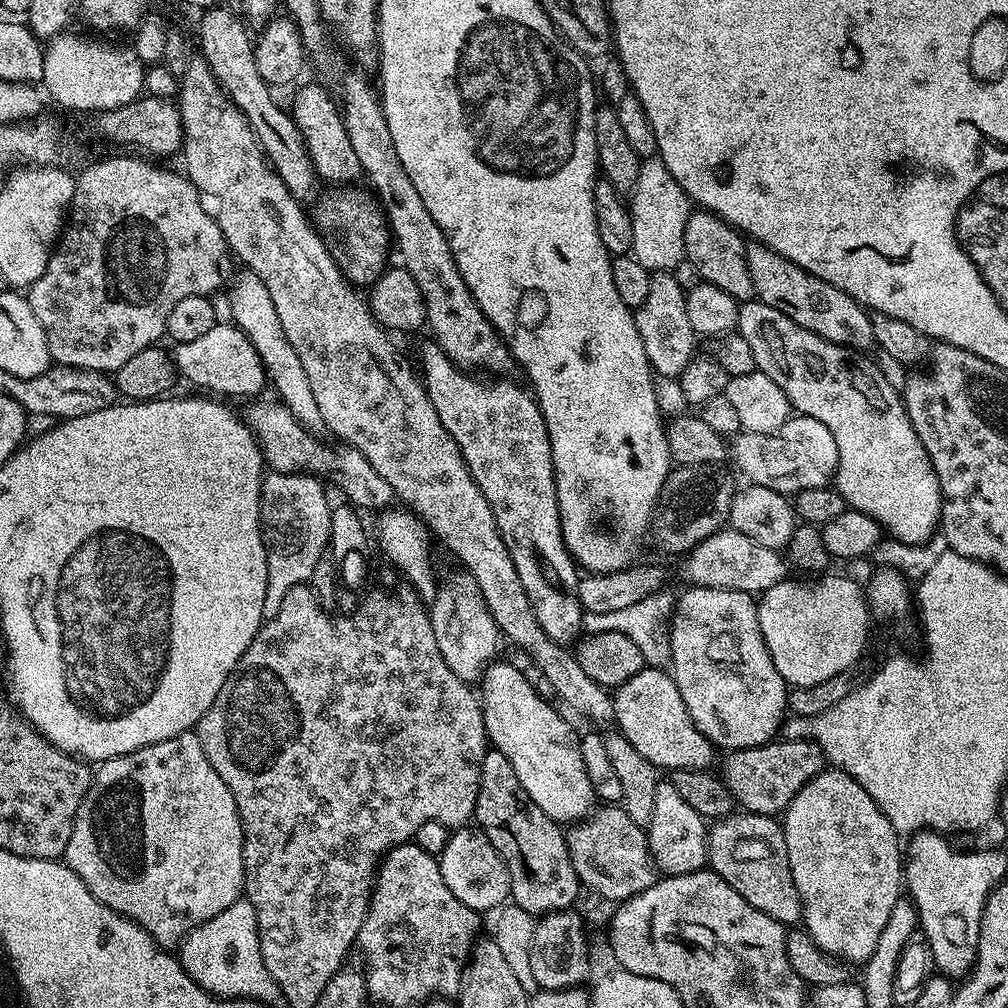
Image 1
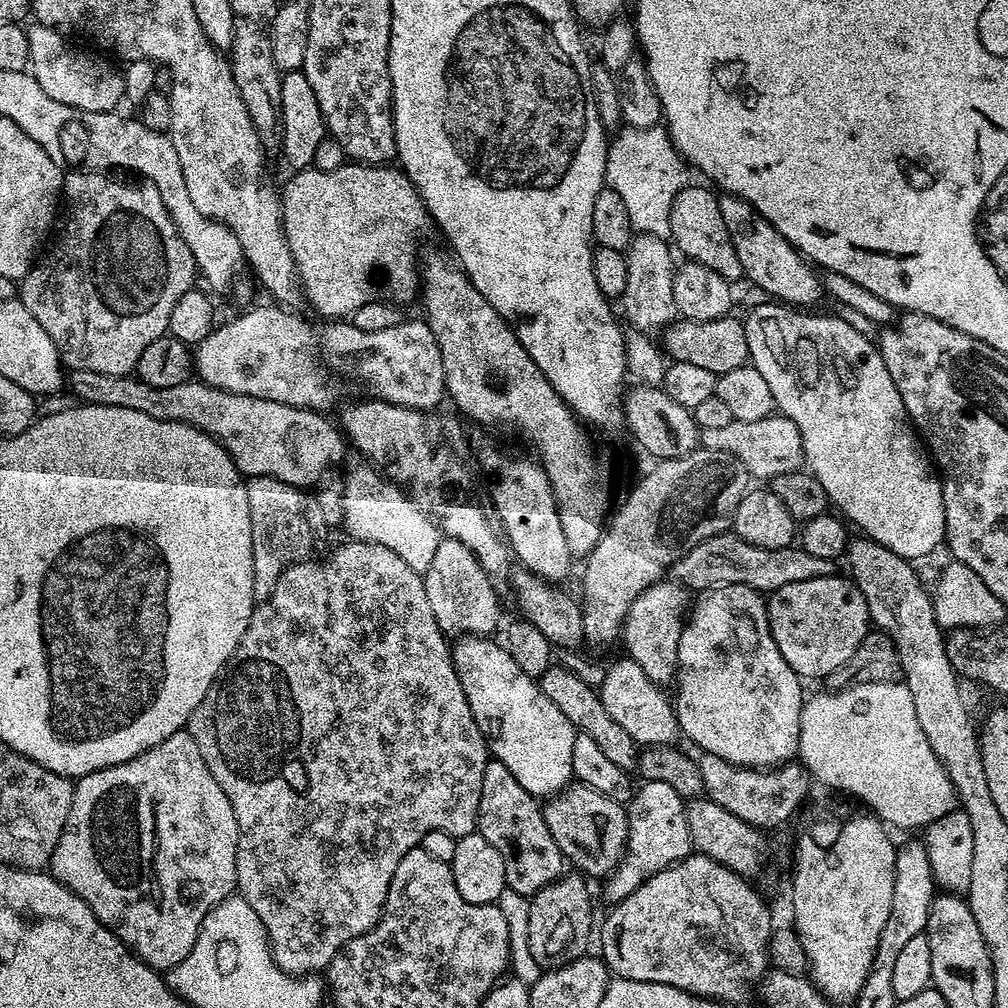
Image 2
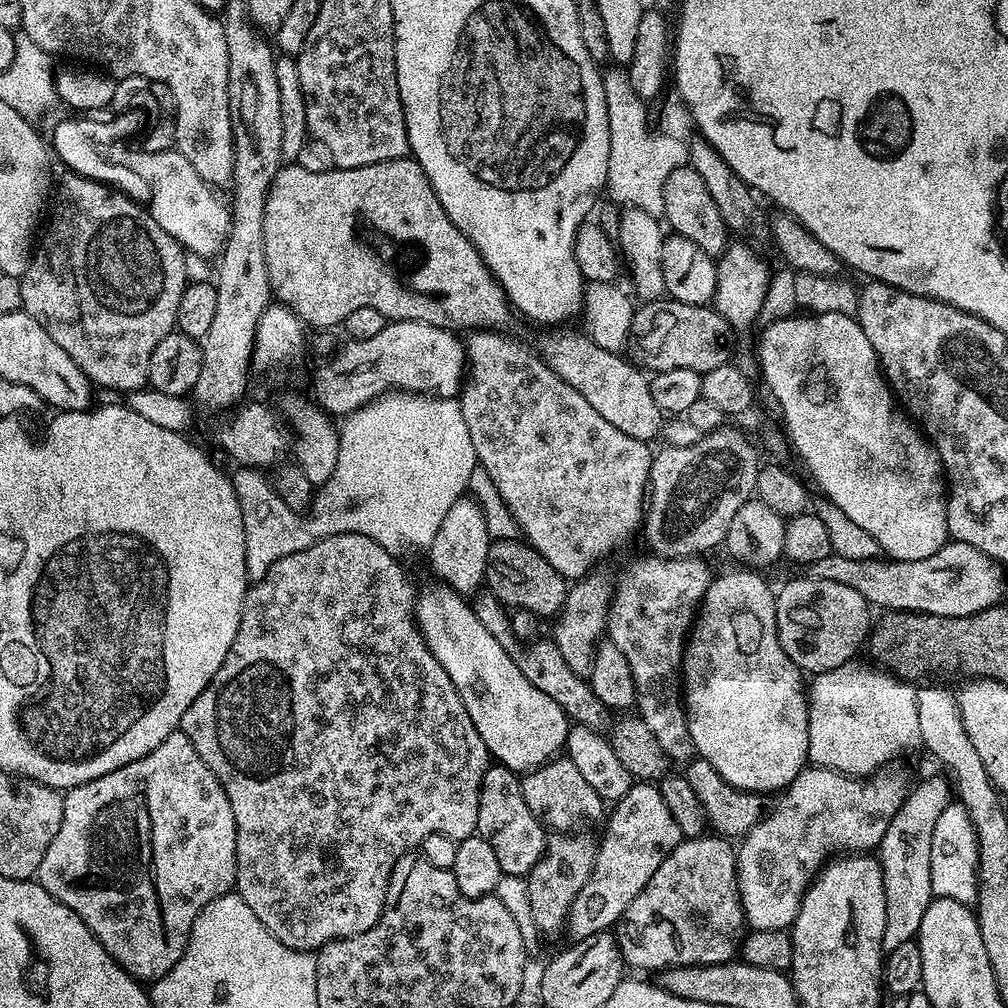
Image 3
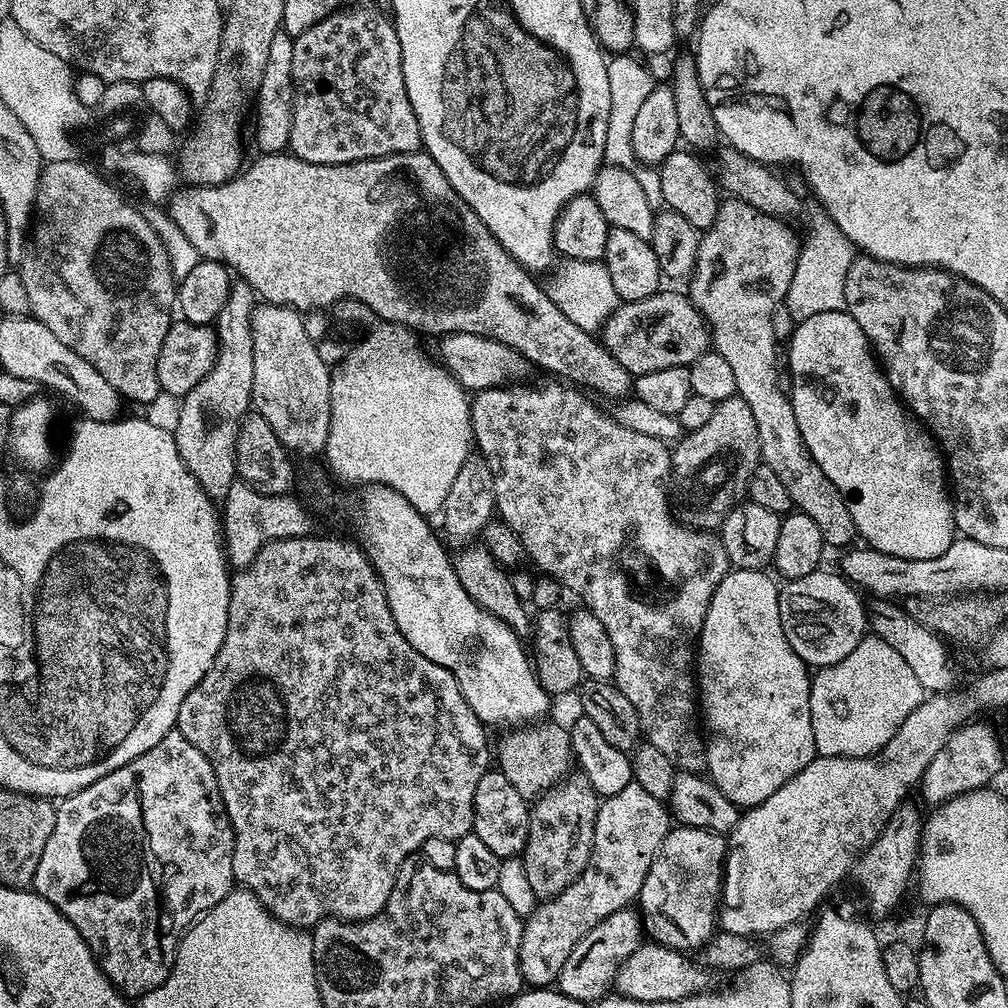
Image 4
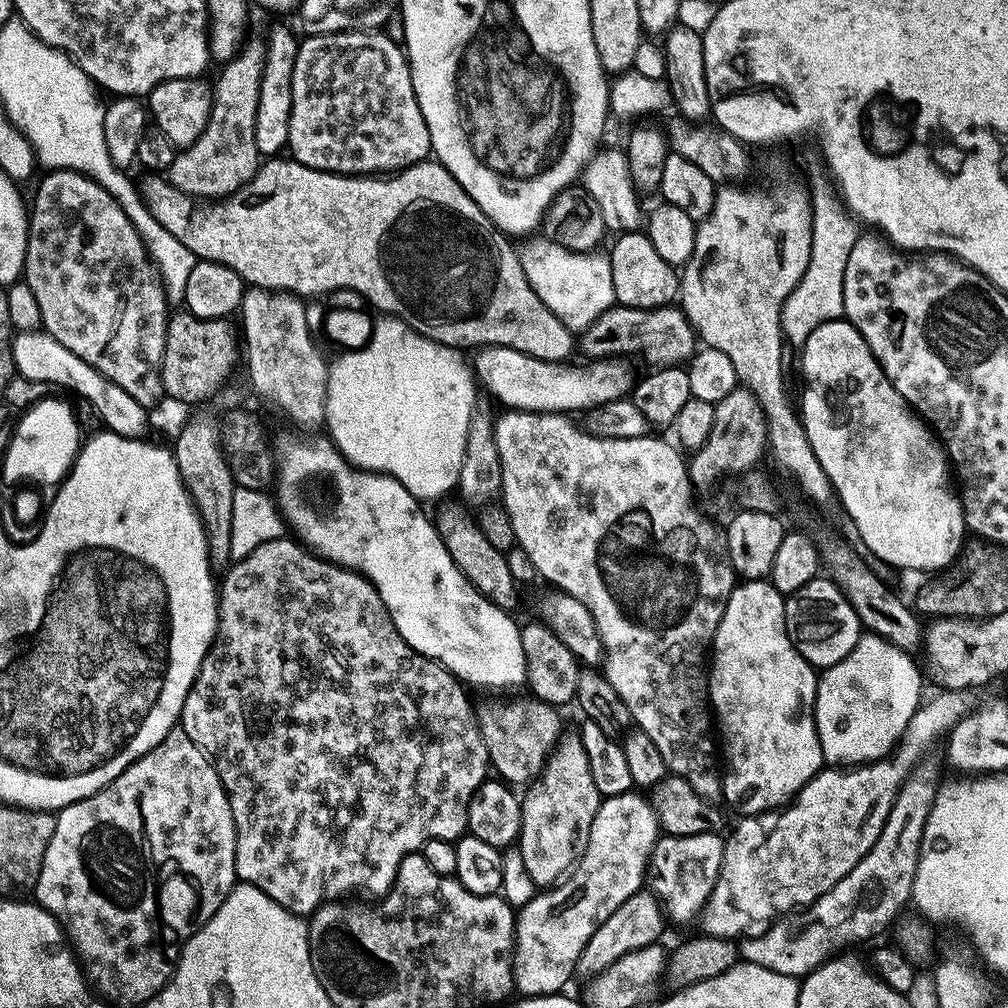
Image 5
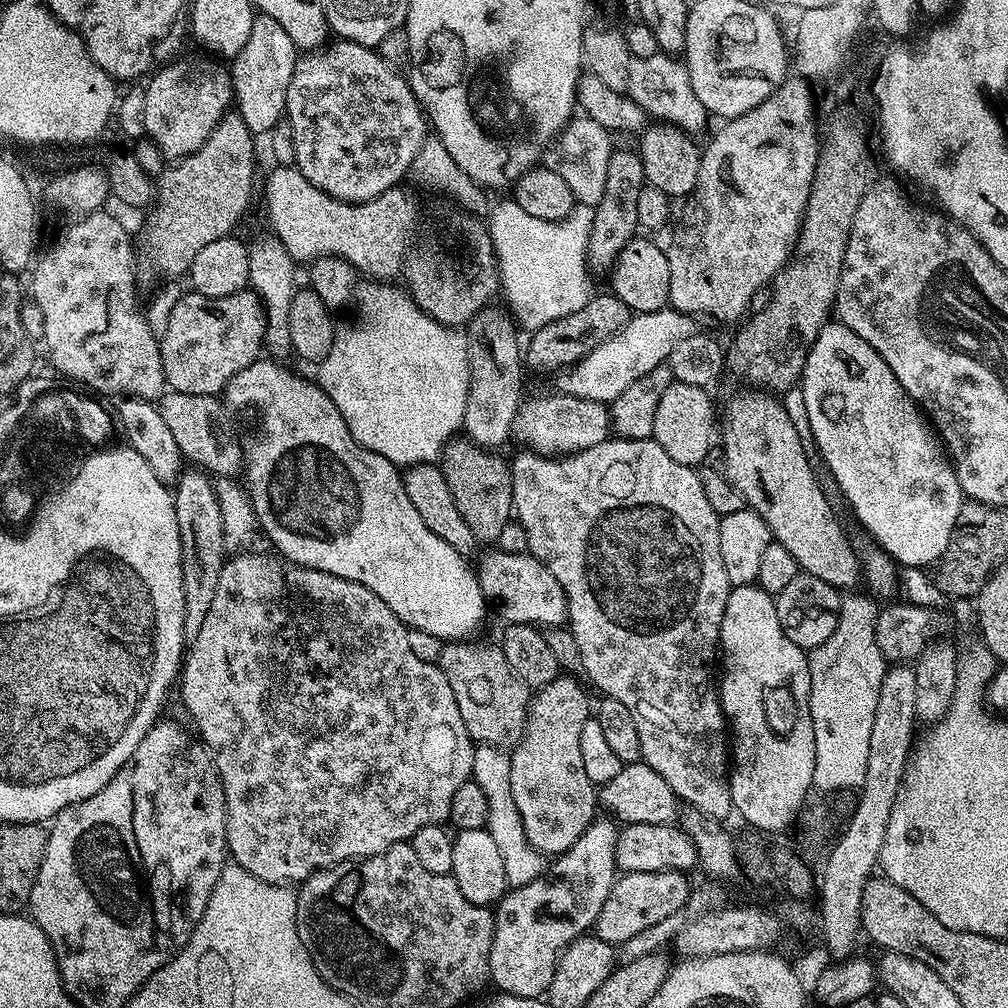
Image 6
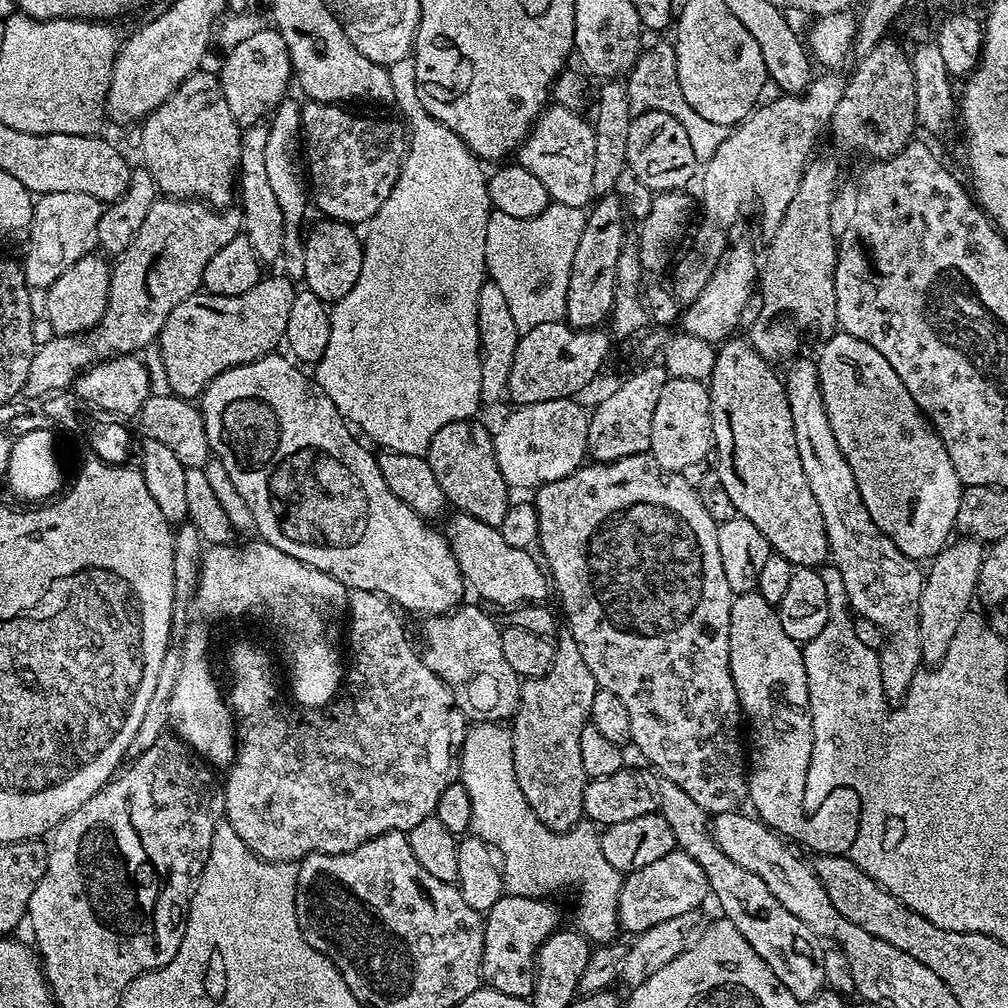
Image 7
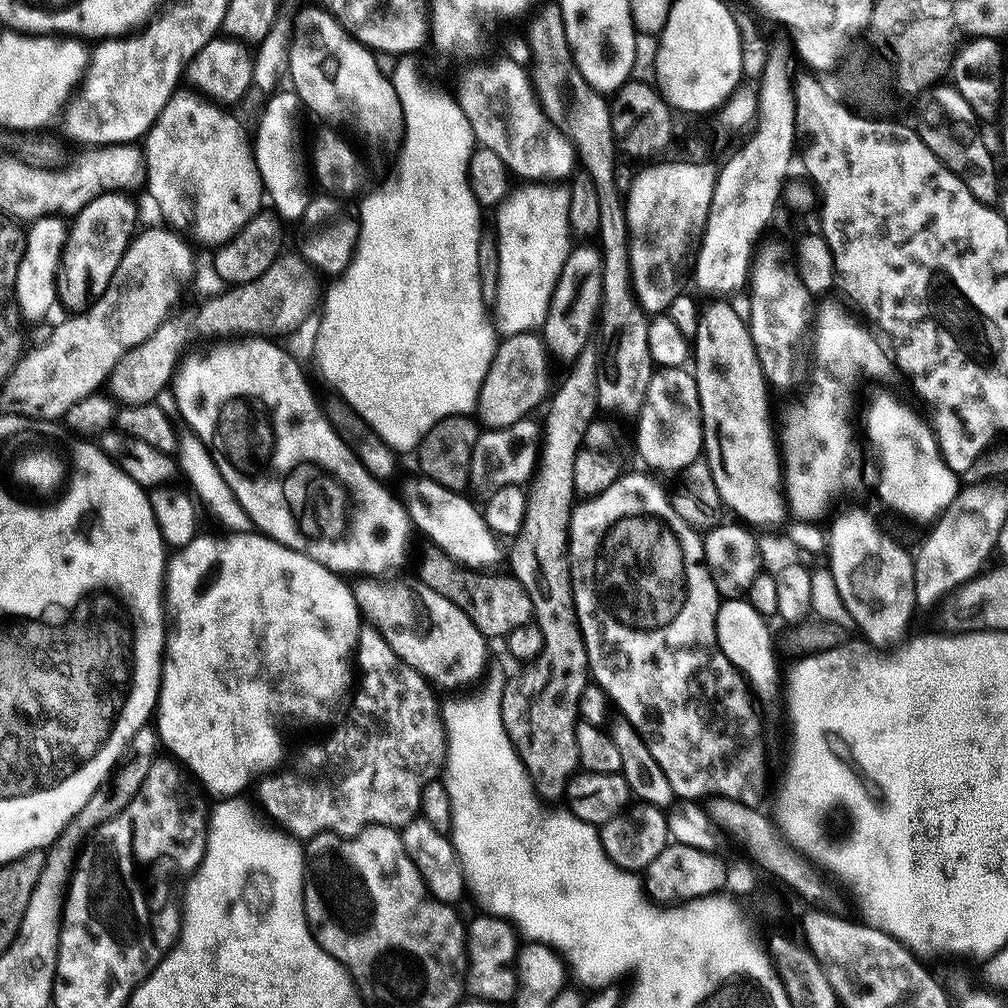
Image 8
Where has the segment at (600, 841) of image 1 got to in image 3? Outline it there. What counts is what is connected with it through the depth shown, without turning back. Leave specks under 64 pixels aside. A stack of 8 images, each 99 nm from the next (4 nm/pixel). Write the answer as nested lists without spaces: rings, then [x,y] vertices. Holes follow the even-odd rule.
[[[553,758],[546,764],[527,773],[521,779],[522,798],[526,798],[526,806],[539,818],[545,829],[556,834],[572,834],[583,824],[599,825],[606,816],[606,804],[598,794],[594,794],[591,786],[574,770],[574,762],[567,758]]]

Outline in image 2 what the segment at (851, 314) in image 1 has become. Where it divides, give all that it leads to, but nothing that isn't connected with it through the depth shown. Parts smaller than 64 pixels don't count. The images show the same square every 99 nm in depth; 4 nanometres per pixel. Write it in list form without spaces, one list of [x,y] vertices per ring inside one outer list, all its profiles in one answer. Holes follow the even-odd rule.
[[[727,194],[721,195],[719,202],[722,210],[722,222],[726,222],[726,230],[730,230],[730,242],[734,242],[734,254],[738,254],[738,262],[742,262],[746,280],[757,284],[768,295],[765,297],[782,304],[812,306],[808,304],[818,303],[820,296],[822,297],[821,277],[818,275],[817,269],[796,251],[795,246],[786,242],[786,238],[782,238],[782,234],[778,234],[776,227],[770,222],[766,222],[766,218],[762,218],[762,214],[758,214],[758,210],[754,210],[754,206],[750,206],[750,202]]]

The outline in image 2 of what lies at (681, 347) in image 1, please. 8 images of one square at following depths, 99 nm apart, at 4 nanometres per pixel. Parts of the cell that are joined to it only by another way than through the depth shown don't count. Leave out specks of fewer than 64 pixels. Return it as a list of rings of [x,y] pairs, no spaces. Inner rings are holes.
[[[633,235],[631,244],[626,249],[628,265],[626,266],[626,290],[622,297],[624,304],[623,319],[632,323],[635,331],[645,334],[667,329],[677,319],[678,313],[674,304],[674,263],[673,249],[667,239],[654,236]]]

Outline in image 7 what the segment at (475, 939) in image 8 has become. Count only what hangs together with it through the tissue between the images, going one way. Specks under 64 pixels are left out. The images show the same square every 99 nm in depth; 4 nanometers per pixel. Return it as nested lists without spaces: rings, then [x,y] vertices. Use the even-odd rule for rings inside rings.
[[[504,894],[487,911],[483,917],[484,941],[480,962],[480,974],[487,987],[506,995],[531,997],[536,952],[541,942],[557,927],[556,908],[548,903],[552,902]]]

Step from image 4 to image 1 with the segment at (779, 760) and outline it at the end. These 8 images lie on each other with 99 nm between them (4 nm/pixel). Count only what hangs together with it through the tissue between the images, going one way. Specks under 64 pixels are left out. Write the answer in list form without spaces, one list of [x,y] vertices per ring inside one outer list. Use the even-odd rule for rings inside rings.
[[[695,586],[687,590],[685,596],[679,597],[670,625],[674,641],[670,675],[678,686],[678,694],[682,694],[682,702],[686,702],[686,710],[690,710],[690,718],[694,718],[694,726],[712,745],[723,750],[753,748],[777,739],[788,712],[790,686],[778,674],[778,666],[774,666],[770,650],[766,650],[753,593]]]

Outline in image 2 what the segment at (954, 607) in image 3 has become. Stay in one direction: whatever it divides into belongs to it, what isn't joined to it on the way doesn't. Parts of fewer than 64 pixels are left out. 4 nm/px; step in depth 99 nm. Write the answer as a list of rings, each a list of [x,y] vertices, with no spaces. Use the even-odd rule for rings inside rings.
[[[725,534],[706,538],[706,542],[698,542],[694,550],[687,552],[670,572],[679,583],[696,594],[708,594],[711,588],[732,590],[735,584],[745,584],[745,589],[755,590],[761,594],[777,592],[782,586],[790,586],[790,582],[806,582],[810,578],[831,576],[837,571],[837,561],[826,558],[814,558],[814,554],[806,554],[799,546],[766,550],[762,546],[750,546],[741,536]]]

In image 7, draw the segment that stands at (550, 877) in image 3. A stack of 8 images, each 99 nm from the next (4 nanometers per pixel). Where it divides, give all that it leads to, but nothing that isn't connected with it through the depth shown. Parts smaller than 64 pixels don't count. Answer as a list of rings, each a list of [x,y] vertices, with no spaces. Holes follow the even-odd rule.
[[[564,634],[560,641],[555,641],[552,664],[544,675],[525,679],[520,685],[520,700],[510,721],[514,774],[533,817],[553,833],[568,832],[582,820],[582,790],[589,778],[586,770],[582,770],[582,750],[578,747],[578,738],[585,724],[589,723],[597,690],[598,685],[594,674],[590,674],[590,666],[582,662],[582,654],[568,634]]]

